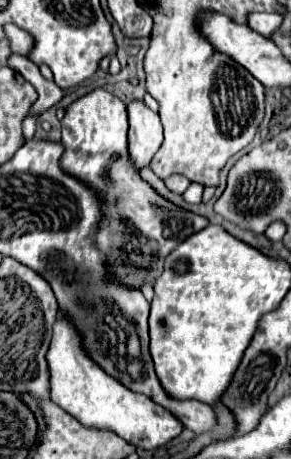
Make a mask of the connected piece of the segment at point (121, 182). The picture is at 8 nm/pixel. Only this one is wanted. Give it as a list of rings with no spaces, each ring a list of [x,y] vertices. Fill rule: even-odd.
[[[95,89],[77,101],[73,101],[65,117],[63,127],[63,155],[59,167],[91,185],[93,191],[101,193],[101,223],[95,231],[95,247],[101,251],[109,281],[117,281],[127,287],[143,287],[155,283],[155,277],[165,269],[167,255],[181,245],[189,235],[205,229],[209,219],[195,215],[173,205],[169,199],[159,195],[133,167],[127,151],[127,111],[125,103],[105,89]]]

